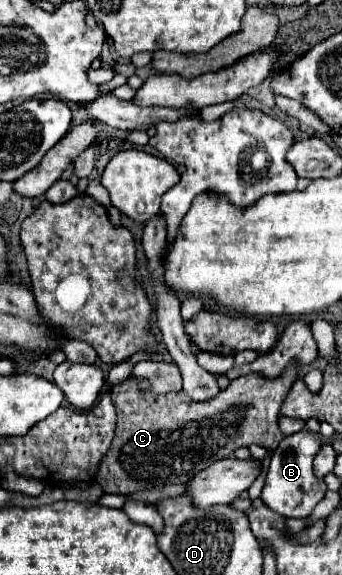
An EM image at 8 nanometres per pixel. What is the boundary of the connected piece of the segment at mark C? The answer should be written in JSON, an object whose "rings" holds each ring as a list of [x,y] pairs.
{"rings":[[[289,363],[275,379],[257,373],[237,377],[227,389],[205,403],[191,401],[185,391],[149,399],[149,395],[137,393],[137,383],[133,383],[131,377],[125,379],[111,389],[113,405],[117,409],[117,429],[111,447],[101,461],[97,483],[105,493],[133,495],[141,489],[185,483],[215,461],[233,457],[237,447],[257,443],[265,449],[275,449],[283,439],[283,433],[277,427],[279,409],[291,385],[299,379],[299,369],[299,363]]]}

